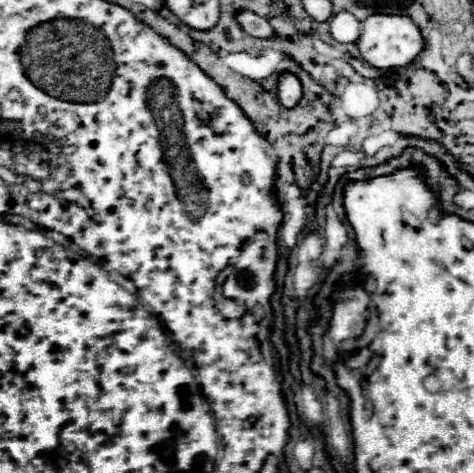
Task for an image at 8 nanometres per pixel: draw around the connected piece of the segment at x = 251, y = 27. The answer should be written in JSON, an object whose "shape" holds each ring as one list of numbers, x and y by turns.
{"shape":[[240,12,240,26,256,38,272,38,274,36,274,28,272,26,264,26,264,18,254,14,254,12]]}

